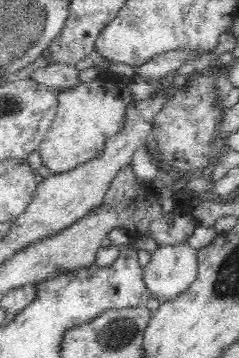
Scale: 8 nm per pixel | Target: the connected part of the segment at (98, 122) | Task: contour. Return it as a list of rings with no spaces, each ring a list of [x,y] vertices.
[[[121,76],[109,77],[107,81],[99,77],[99,83],[89,85],[81,82],[73,88],[58,91],[57,96],[56,114],[38,149],[42,165],[52,174],[65,173],[97,157],[104,149],[104,142],[123,128],[125,111],[133,102],[127,81]]]

